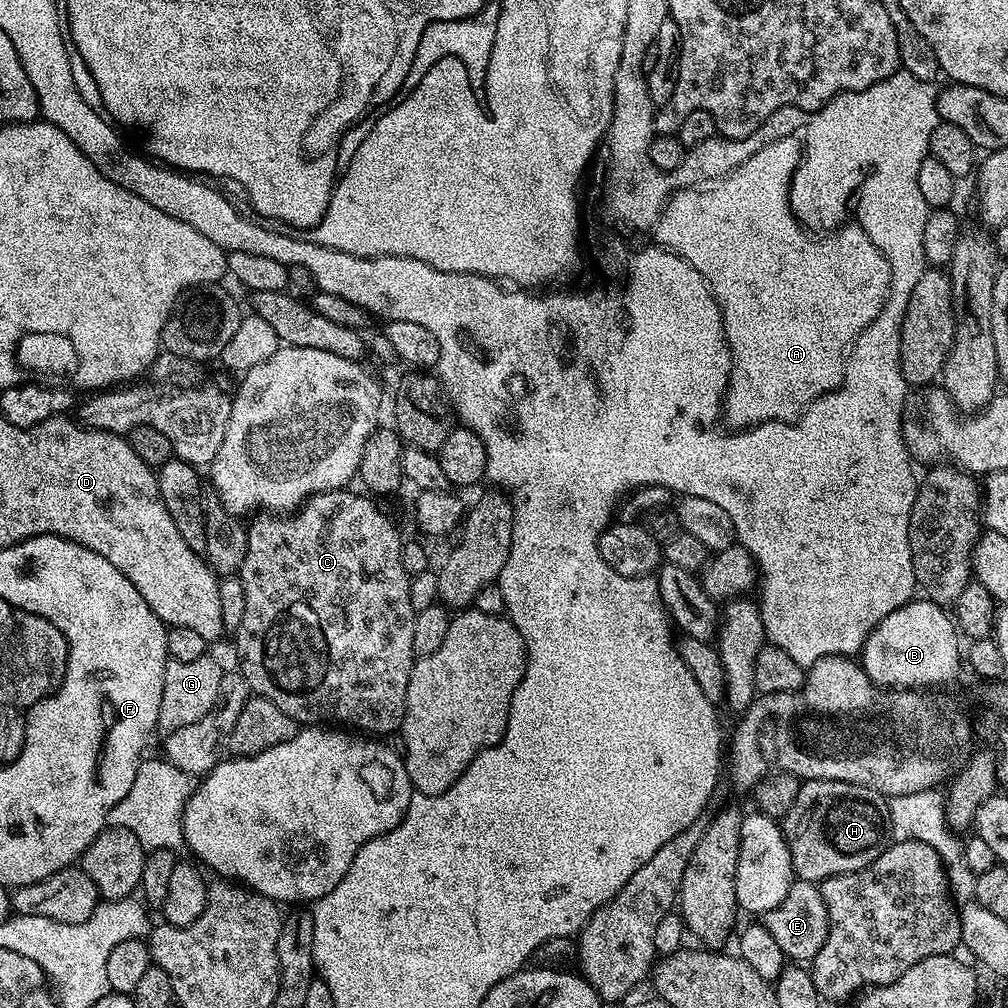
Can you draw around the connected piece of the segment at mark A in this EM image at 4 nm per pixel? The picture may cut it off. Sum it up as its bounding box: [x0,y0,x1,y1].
[654,134,892,425]

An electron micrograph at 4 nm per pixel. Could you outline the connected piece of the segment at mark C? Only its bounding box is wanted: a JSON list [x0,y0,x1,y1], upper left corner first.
[234,491,416,734]

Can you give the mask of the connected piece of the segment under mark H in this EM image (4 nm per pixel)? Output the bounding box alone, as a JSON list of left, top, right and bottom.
[782,780,890,882]

